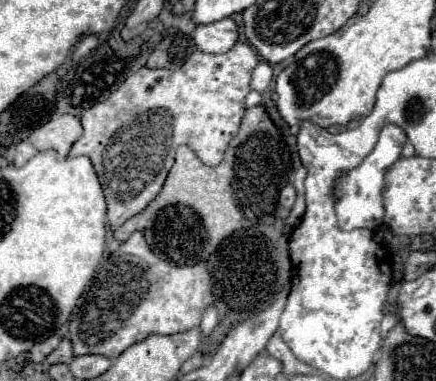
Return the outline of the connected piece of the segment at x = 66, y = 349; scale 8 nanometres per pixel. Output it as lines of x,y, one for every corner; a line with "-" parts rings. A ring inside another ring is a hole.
63,338
61,344
47,356
47,360
51,364
57,364
57,362
63,362
63,364
69,364
73,360
73,344
69,338

